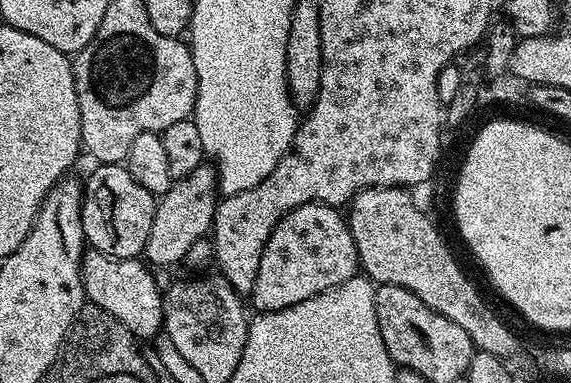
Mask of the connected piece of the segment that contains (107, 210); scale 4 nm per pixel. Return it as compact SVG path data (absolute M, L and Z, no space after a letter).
M104 163L94 169L96 171L88 177L87 184L81 187L79 216L83 222L84 240L94 250L113 257L134 259L142 256L153 229L156 196L138 183L127 172L126 166Z

